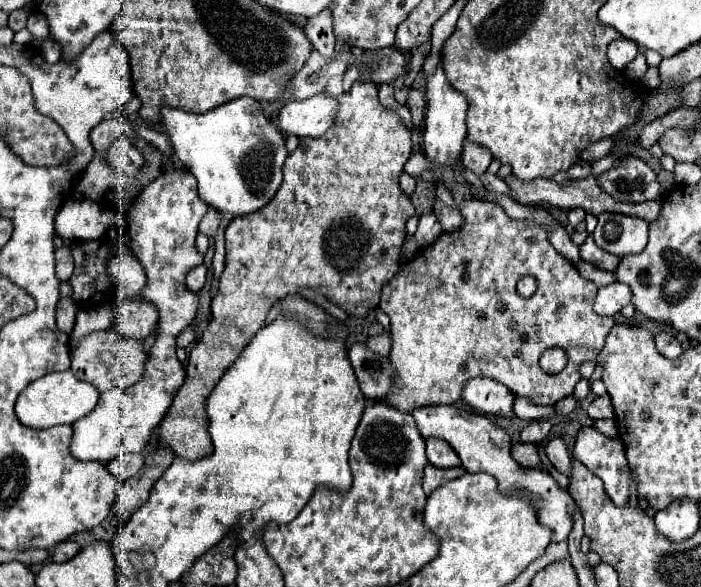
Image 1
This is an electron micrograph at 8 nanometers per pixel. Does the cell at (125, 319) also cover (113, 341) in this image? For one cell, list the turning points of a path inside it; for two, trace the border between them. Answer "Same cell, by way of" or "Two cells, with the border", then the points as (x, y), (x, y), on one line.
Two cells, with the border (115, 326), (115, 328), (123, 336), (144, 340)

